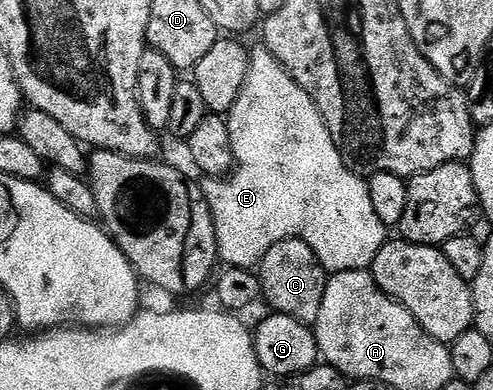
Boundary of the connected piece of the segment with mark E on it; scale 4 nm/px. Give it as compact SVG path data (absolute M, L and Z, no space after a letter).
M258 45L255 51L253 48L249 52L249 67L244 87L240 89L240 95L236 97L232 109L228 112L226 128L230 134L230 152L234 155L234 168L225 177L210 177L205 180L206 183L201 184L202 192L214 218L218 258L225 266L257 268L264 253L268 253L268 249L272 249L272 245L276 245L276 241L285 239L304 241L304 245L308 245L308 249L312 249L312 253L316 253L320 265L328 273L364 271L373 264L376 253L380 253L382 246L388 242L388 228L380 221L380 217L376 217L372 197L368 197L366 179L358 176L361 174L355 173L346 166L342 155L332 141L332 133L328 133L328 125L324 125L324 117L320 117L320 109L316 109L312 97L308 97L308 93L304 93L304 89L300 89L300 85L296 85L296 81L282 68L280 61L276 61L276 57L272 57L272 53L264 45Z

